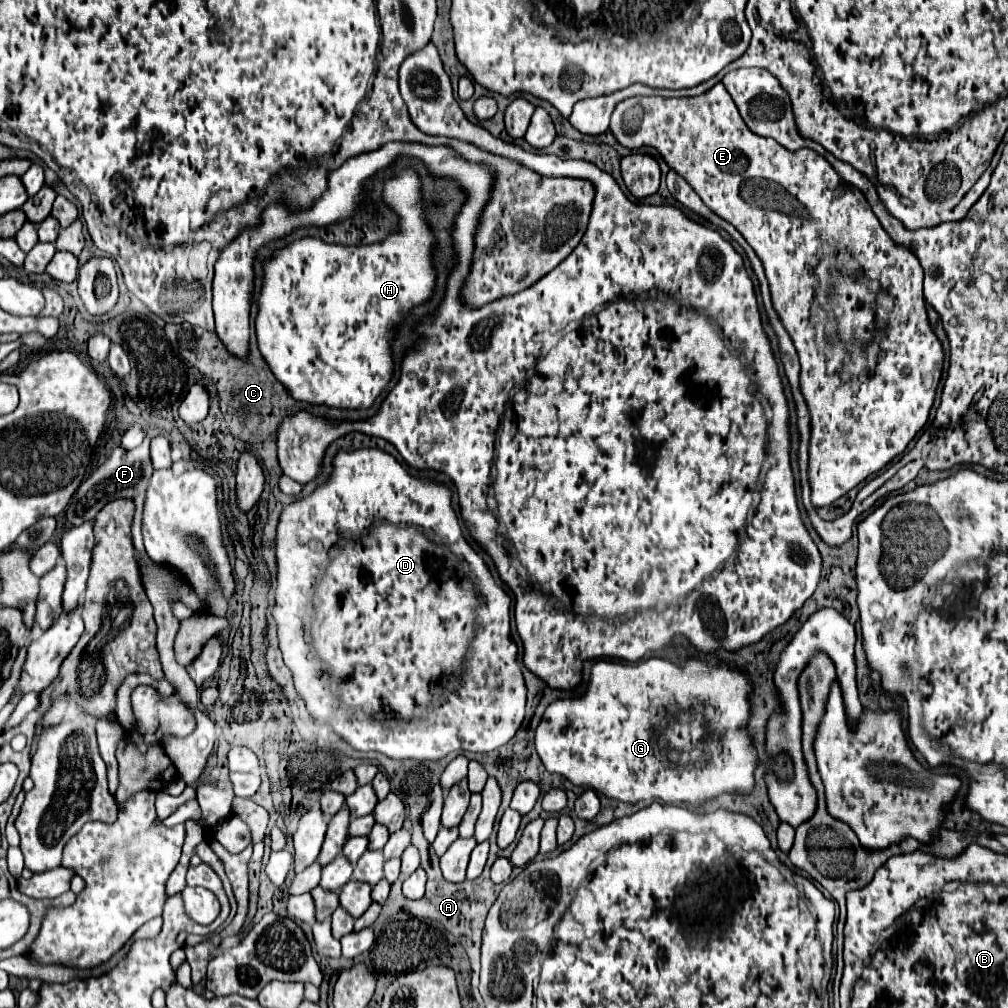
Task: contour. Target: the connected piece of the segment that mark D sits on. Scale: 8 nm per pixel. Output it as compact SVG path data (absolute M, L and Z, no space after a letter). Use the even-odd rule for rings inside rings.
M363 448L363 450L355 450L355 452L339 452L333 466L335 466L333 476L327 480L325 486L317 488L311 496L295 502L283 510L283 514L279 518L279 526L277 526L277 546L275 546L279 572L277 572L277 592L275 592L273 618L275 618L277 630L279 630L279 646L281 646L285 664L293 672L295 688L297 688L299 696L307 702L307 708L315 716L315 722L329 724L335 730L335 734L339 734L343 740L347 740L355 750L363 750L363 752L377 750L377 752L381 752L389 758L395 758L395 760L407 760L407 758L411 758L411 760L441 760L453 750L491 752L491 750L507 744L515 736L517 728L523 722L525 694L527 694L523 674L521 674L521 668L517 662L517 644L513 644L511 632L509 632L511 598L507 596L507 592L501 586L495 584L483 558L463 538L459 520L451 508L451 492L437 482L409 476L409 472L391 454L385 454L381 450ZM343 530L351 532L355 542L349 542L345 548L339 548L337 554L333 558L329 558L329 550L339 542ZM457 674L459 674L459 682L457 682L457 686L453 686L455 690L447 696L447 686L457 680Z

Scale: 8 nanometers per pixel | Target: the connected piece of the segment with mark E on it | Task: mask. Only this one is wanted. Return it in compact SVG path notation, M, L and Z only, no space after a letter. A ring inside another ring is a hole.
M721 82L705 94L693 98L627 98L619 102L611 114L611 132L625 148L657 148L663 160L693 186L699 198L715 214L731 222L761 258L771 286L773 306L779 312L785 330L793 338L801 360L801 392L811 412L809 480L813 504L817 508L833 504L859 482L885 468L895 456L903 454L907 444L915 438L915 434L925 426L929 418L929 410L935 400L935 388L941 378L943 352L937 336L927 322L927 308L923 304L923 270L915 264L915 256L911 254L911 250L897 248L891 242L891 238L875 218L871 206L867 204L865 196L857 188L845 184L831 168L831 164L817 152L809 148L789 152L773 138L753 134L745 126L735 102L731 100L729 92ZM823 242L837 250L835 258L839 266L846 267L846 262L851 258L857 260L861 268L858 273L869 280L877 280L879 286L883 286L887 292L893 292L895 298L895 306L891 310L891 326L887 333L881 335L879 342L877 366L875 370L853 378L853 382L843 382L839 374L827 374L827 358L819 352L815 330L809 324L815 286L819 284L819 278L813 270L821 262Z

